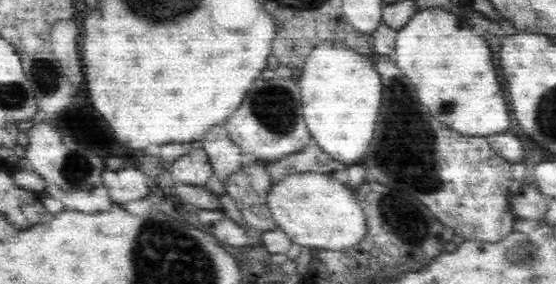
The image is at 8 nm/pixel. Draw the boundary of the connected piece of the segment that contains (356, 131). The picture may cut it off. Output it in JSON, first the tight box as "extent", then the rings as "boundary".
{"extent":[298,41,380,163],"boundary":[[[328,41],[318,42],[306,55],[303,56],[302,73],[298,77],[298,87],[300,87],[300,103],[302,107],[302,119],[308,130],[308,134],[324,153],[336,157],[337,160],[352,163],[360,159],[366,153],[366,147],[374,135],[374,125],[378,117],[378,107],[380,107],[380,76],[373,67],[373,58],[370,55],[361,56],[352,50],[342,46],[328,43]]]}

